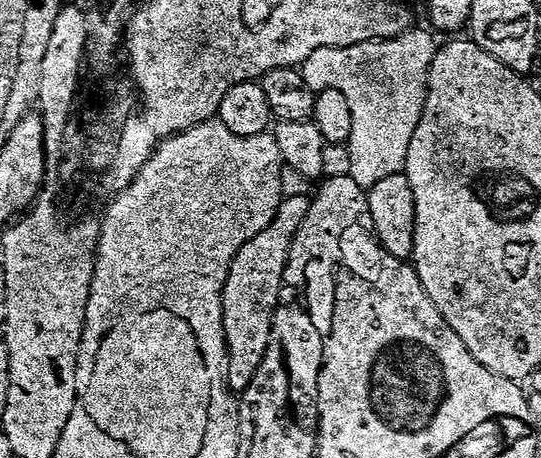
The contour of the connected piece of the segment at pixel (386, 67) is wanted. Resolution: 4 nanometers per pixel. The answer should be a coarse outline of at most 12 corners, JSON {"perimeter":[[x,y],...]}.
{"perimeter":[[425,30],[323,46],[299,72],[350,106],[325,177],[403,167],[438,49]]}

